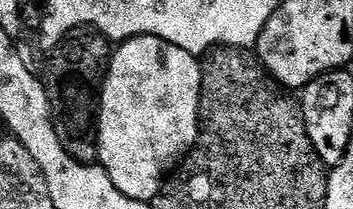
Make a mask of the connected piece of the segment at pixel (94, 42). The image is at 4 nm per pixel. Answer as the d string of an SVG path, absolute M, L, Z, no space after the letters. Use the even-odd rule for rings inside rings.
M90 27L74 29L60 41L58 47L50 50L47 74L42 74L41 77L44 87L47 88L51 112L56 122L64 134L72 133L75 136L69 137L67 134L63 137L65 151L69 151L69 155L83 165L96 164L99 159L99 143L92 134L97 129L101 82L112 56L112 42L103 34ZM90 133L91 137L87 137Z

